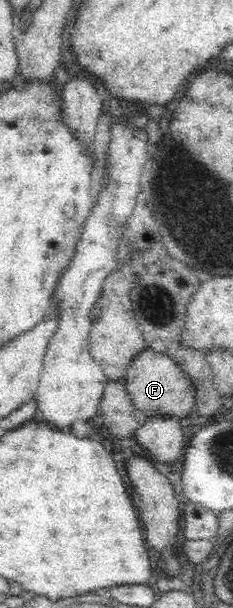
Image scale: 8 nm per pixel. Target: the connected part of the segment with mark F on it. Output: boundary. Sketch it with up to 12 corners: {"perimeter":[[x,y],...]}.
{"perimeter":[[146,348],[124,381],[147,418],[180,420],[195,406],[192,381]]}

